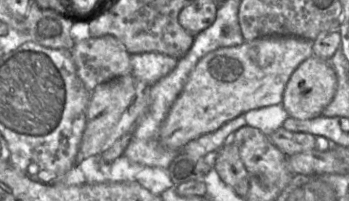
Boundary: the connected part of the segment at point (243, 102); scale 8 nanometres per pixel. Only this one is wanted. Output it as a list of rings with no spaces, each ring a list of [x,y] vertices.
[[[272,36],[218,48],[202,57],[191,71],[181,93],[159,129],[159,142],[169,150],[181,150],[188,142],[213,132],[249,110],[282,104],[287,82],[298,66],[313,56],[313,41],[294,36]]]

